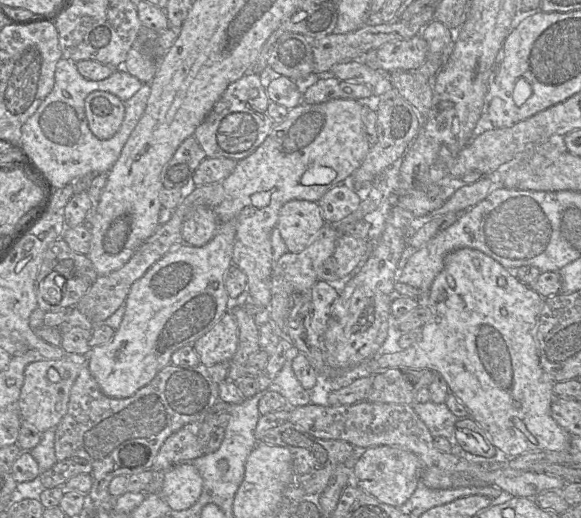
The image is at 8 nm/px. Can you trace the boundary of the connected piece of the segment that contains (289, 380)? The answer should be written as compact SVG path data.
M289 357L281 371L269 385L269 391L281 394L288 402L290 408L301 407L310 404L310 393L297 379L292 368L292 358Z

